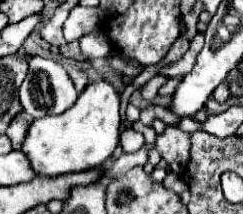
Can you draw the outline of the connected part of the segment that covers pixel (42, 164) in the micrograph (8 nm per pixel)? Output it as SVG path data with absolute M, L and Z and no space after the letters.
M106 80L86 86L76 104L60 116L34 120L26 134L22 152L28 156L36 176L60 176L68 172L84 172L100 166L118 146L120 136L120 94Z

